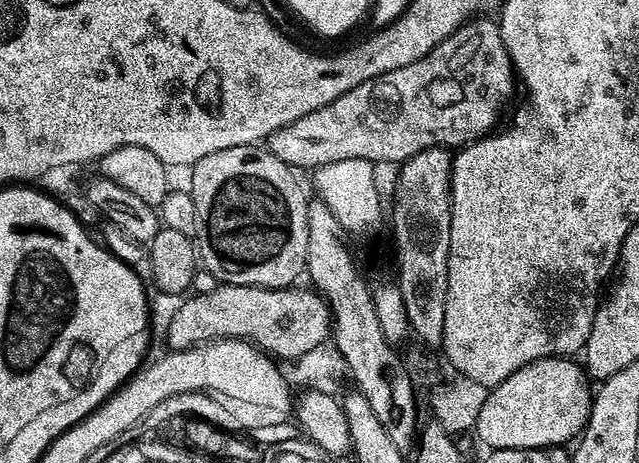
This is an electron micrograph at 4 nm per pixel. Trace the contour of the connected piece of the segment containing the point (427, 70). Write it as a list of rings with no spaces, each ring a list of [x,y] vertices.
[[[471,17],[458,26],[447,39],[440,41],[432,53],[404,65],[404,69],[392,69],[380,77],[348,89],[334,103],[324,105],[272,133],[268,149],[288,166],[301,169],[317,169],[332,161],[367,159],[369,163],[394,163],[401,165],[429,147],[461,149],[491,134],[499,126],[502,106],[514,95],[516,72],[508,57],[508,49],[502,40],[502,30],[490,17]]]

